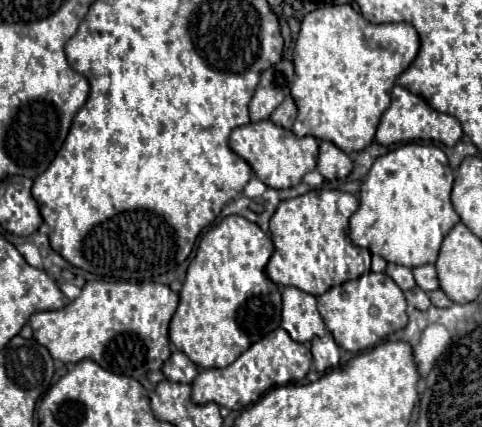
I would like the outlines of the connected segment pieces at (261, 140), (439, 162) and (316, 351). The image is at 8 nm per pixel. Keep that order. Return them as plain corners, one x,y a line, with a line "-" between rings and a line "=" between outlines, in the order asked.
270,120
234,128
230,134
228,146
232,148
232,152
236,152
242,160
246,160
250,164
252,172
260,180
264,180
266,186
276,188
276,190
298,186
302,182
304,174
308,174
316,168
316,160
318,160
318,140
314,136
298,138
290,130
280,128
280,126
272,124
=
404,144
376,158
360,188
360,208
350,218
352,244
360,248
368,248
372,254
382,256
386,262
402,264
406,268
434,264
444,236
450,232
454,224
460,222
460,216
454,212
450,202
452,182
454,182
454,172
448,164
446,154
432,144
=
330,332
326,336
322,336
322,338
314,338
310,344
312,344
310,350
312,350
312,356
314,356
314,368
318,372
326,372
326,370
338,366
340,348
334,342

